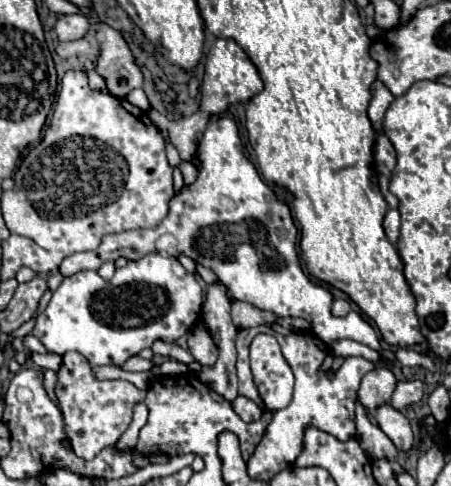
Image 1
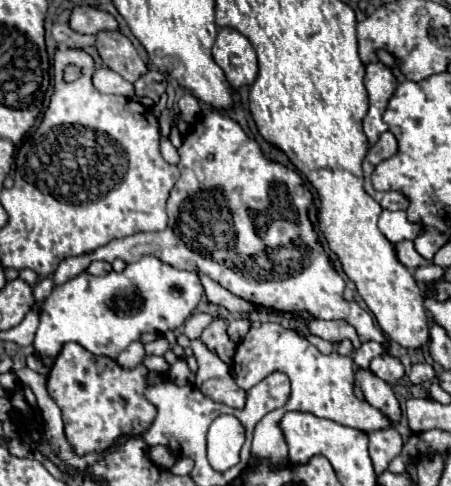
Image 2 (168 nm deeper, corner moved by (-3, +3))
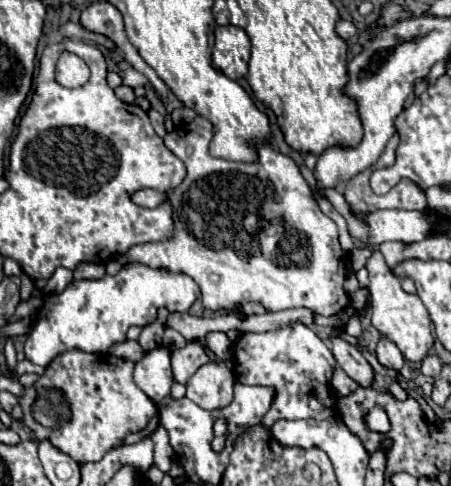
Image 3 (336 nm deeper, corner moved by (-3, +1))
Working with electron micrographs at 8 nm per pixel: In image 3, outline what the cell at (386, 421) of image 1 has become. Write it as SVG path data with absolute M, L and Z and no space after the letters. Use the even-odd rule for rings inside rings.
M330 336L328 338L332 344L332 354L338 362L338 366L360 386L372 386L374 382L374 372L368 360L360 354L360 350L348 342L344 342L340 336Z

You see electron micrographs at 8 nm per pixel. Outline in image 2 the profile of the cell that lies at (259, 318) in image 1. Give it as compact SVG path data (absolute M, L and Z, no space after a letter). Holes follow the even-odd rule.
M236 318L236 320L232 320L230 322L230 326L228 326L228 334L232 336L232 340L234 342L240 342L244 336L246 336L246 332L250 330L250 320L248 318Z

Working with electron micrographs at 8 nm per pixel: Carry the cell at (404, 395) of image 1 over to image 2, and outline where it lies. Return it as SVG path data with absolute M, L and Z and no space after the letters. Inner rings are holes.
M414 364L410 370L410 382L412 384L420 384L424 380L432 380L434 378L434 370L430 364Z

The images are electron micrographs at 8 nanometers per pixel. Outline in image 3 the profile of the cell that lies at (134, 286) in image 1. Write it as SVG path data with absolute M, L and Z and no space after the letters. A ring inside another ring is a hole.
M126 264L116 276L104 276L100 280L74 280L62 294L48 294L44 306L40 308L34 330L30 330L24 342L26 360L48 366L56 356L68 350L82 350L82 352L96 352L104 354L116 342L126 340L126 330L130 326L146 326L156 320L156 310L166 306L170 312L188 312L190 306L200 296L198 284L186 274L170 274L166 270L156 270L144 264Z

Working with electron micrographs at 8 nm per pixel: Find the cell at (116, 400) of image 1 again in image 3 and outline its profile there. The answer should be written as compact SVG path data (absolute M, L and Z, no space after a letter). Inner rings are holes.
M82 350L60 354L60 358L52 360L46 372L32 386L24 388L24 394L18 398L24 414L22 424L32 432L34 440L48 440L52 446L68 454L78 464L98 462L108 450L116 446L140 442L158 428L160 416L158 406L134 384L132 370L134 362L110 354L88 354Z

